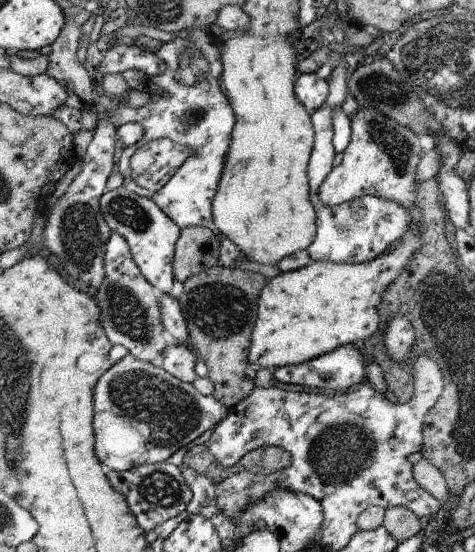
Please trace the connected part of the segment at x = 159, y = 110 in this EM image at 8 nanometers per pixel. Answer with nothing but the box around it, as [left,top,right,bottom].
[98,28,246,268]

